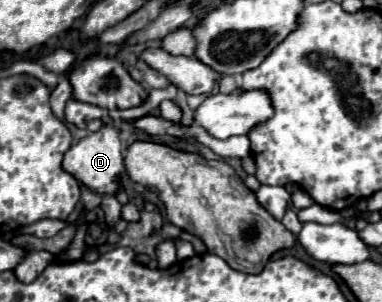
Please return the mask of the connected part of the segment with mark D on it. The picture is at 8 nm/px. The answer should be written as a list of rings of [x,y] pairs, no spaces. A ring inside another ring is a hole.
[[[103,124],[97,132],[87,134],[75,146],[71,146],[63,158],[63,168],[73,174],[79,182],[99,194],[115,194],[117,178],[125,170],[123,166],[123,146],[119,138],[119,130],[111,124]]]

